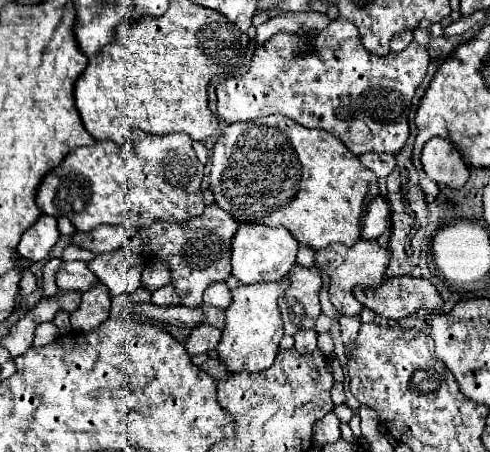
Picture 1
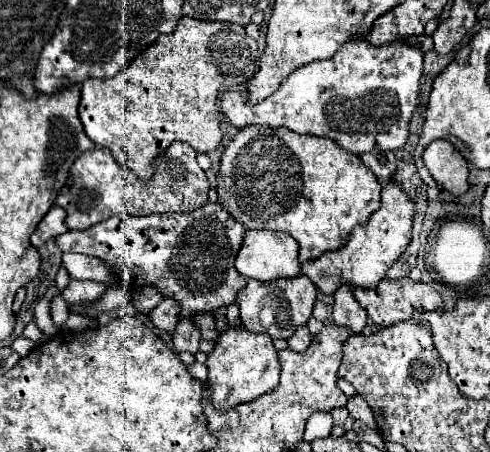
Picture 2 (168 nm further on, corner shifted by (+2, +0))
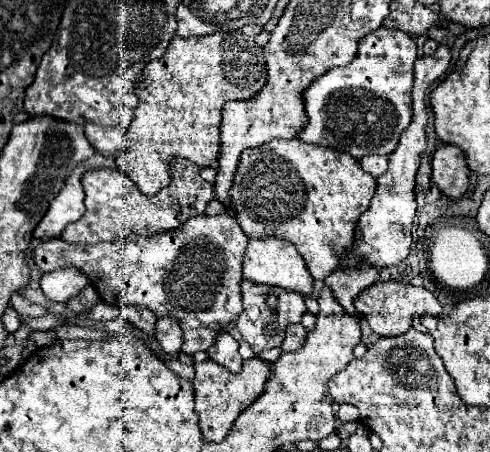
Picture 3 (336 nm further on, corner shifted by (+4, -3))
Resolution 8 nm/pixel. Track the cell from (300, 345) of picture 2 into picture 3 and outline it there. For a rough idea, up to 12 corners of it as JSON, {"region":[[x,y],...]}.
{"region":[[292,324],[282,342],[284,352],[304,346],[306,328]]}

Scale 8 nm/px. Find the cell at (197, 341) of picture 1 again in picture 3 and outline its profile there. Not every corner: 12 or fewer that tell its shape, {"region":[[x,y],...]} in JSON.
{"region":[[230,212],[176,232],[34,248],[100,298],[174,316],[184,354],[242,312],[248,236]]}

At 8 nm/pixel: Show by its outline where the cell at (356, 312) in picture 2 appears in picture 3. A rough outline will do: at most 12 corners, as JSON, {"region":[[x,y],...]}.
{"region":[[360,264],[336,270],[324,280],[338,304],[364,320],[352,302],[360,290],[378,280],[378,268]]}

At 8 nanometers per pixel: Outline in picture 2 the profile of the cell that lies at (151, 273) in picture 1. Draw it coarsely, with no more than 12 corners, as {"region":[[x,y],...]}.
{"region":[[154,287],[132,293],[132,305],[144,315],[154,309],[162,295]]}

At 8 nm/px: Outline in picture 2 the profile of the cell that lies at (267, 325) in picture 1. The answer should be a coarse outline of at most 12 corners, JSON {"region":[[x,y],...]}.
{"region":[[224,331],[208,355],[210,401],[228,411],[278,385],[270,335]]}

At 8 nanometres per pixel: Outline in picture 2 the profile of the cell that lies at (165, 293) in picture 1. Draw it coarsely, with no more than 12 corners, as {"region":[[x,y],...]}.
{"region":[[162,299],[150,313],[160,331],[174,331],[180,321],[180,305]]}

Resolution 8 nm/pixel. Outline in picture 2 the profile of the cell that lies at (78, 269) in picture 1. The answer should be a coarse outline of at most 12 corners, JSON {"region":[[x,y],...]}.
{"region":[[70,281],[62,291],[68,305],[90,305],[106,291],[104,283]]}

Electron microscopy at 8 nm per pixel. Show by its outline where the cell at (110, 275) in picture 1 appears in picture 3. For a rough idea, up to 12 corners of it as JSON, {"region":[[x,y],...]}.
{"region":[[58,268],[40,280],[46,298],[64,304],[88,286],[78,268]]}

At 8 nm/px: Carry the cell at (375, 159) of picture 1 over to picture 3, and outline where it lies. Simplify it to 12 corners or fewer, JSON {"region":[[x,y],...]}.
{"region":[[366,156],[362,168],[374,178],[386,172],[386,156]]}

